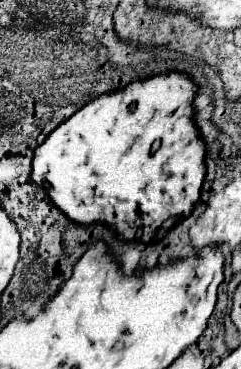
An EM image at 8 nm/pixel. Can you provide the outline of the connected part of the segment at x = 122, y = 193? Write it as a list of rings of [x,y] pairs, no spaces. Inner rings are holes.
[[[169,71],[163,75],[153,75],[141,81],[131,81],[127,87],[115,89],[115,91],[107,91],[105,95],[99,95],[97,99],[91,99],[85,107],[81,107],[81,111],[75,111],[69,119],[65,119],[63,123],[59,123],[47,137],[45,141],[35,149],[35,157],[33,157],[33,181],[43,185],[45,191],[49,187],[49,197],[55,203],[55,207],[59,207],[69,219],[83,223],[83,225],[91,225],[91,223],[99,223],[105,221],[109,223],[123,239],[127,241],[145,241],[145,237],[155,237],[157,233],[165,235],[167,229],[171,227],[173,221],[177,221],[177,217],[187,217],[191,215],[195,203],[199,201],[199,193],[201,193],[201,183],[205,179],[205,143],[199,135],[199,129],[195,125],[195,107],[193,101],[197,97],[199,85],[195,81],[191,81],[189,75],[179,73],[179,71]]]

